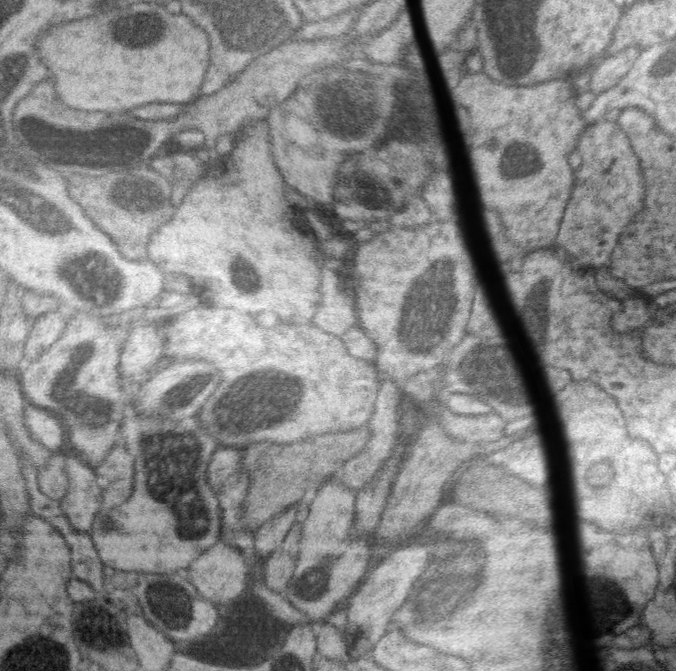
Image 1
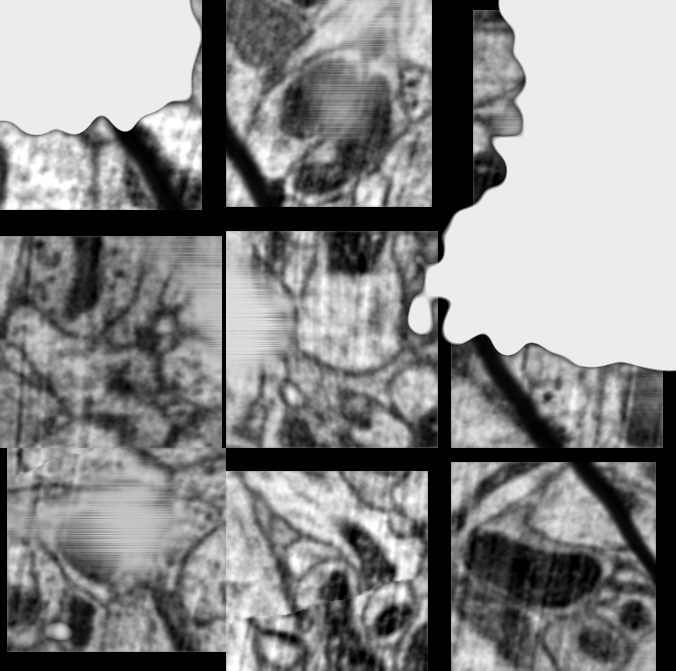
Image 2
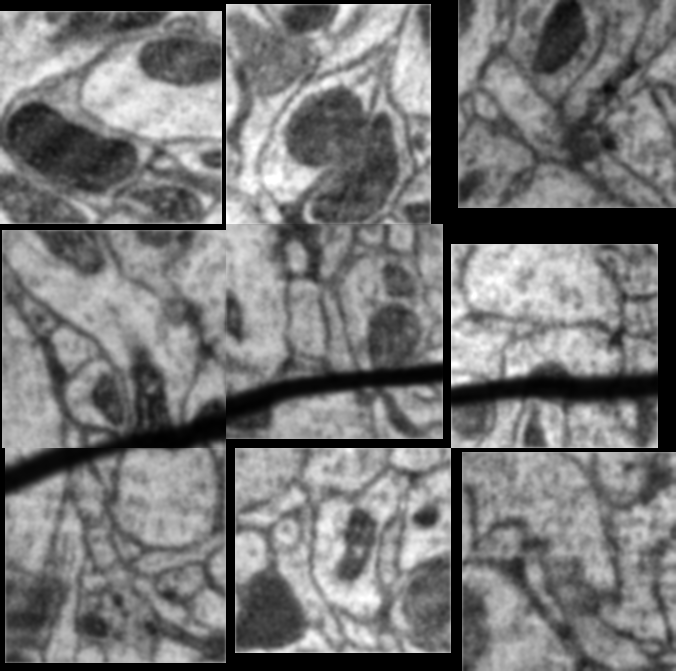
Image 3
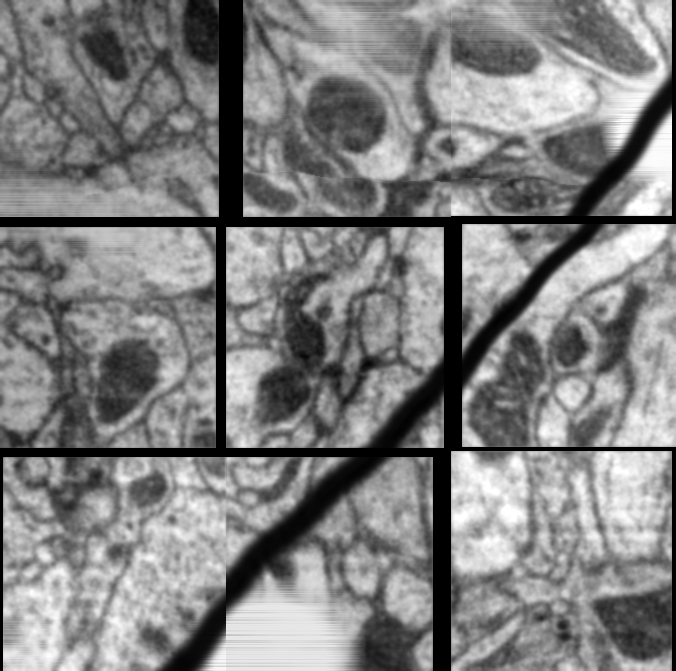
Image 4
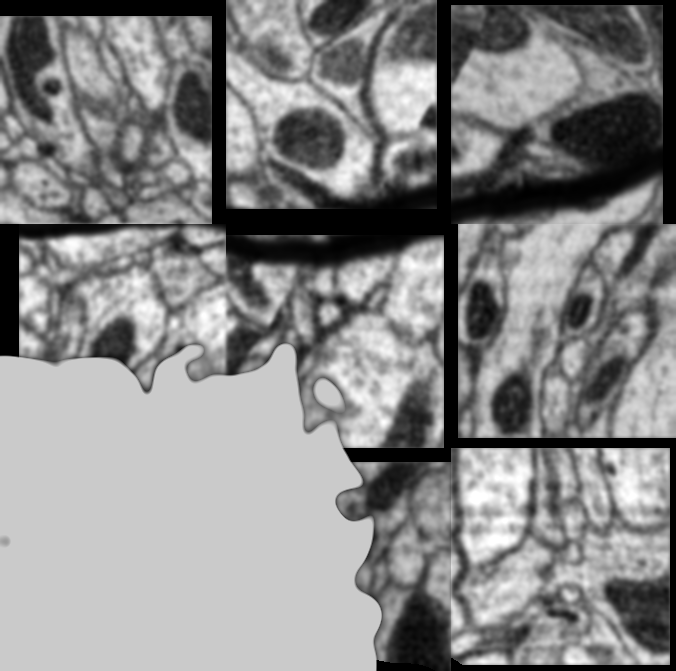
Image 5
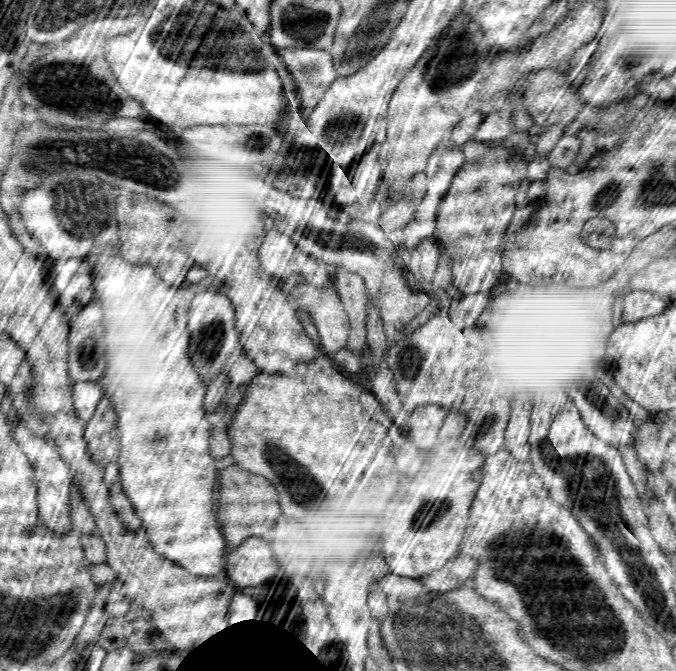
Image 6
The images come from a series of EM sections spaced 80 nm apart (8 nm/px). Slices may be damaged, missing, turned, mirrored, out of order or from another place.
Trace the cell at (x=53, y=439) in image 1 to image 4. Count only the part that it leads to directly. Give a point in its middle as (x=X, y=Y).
(x=570, y=394)

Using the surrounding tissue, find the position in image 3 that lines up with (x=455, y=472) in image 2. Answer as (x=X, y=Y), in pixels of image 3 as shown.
(x=2, y=31)

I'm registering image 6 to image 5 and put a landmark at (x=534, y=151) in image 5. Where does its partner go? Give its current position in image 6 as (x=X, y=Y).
(x=144, y=128)

